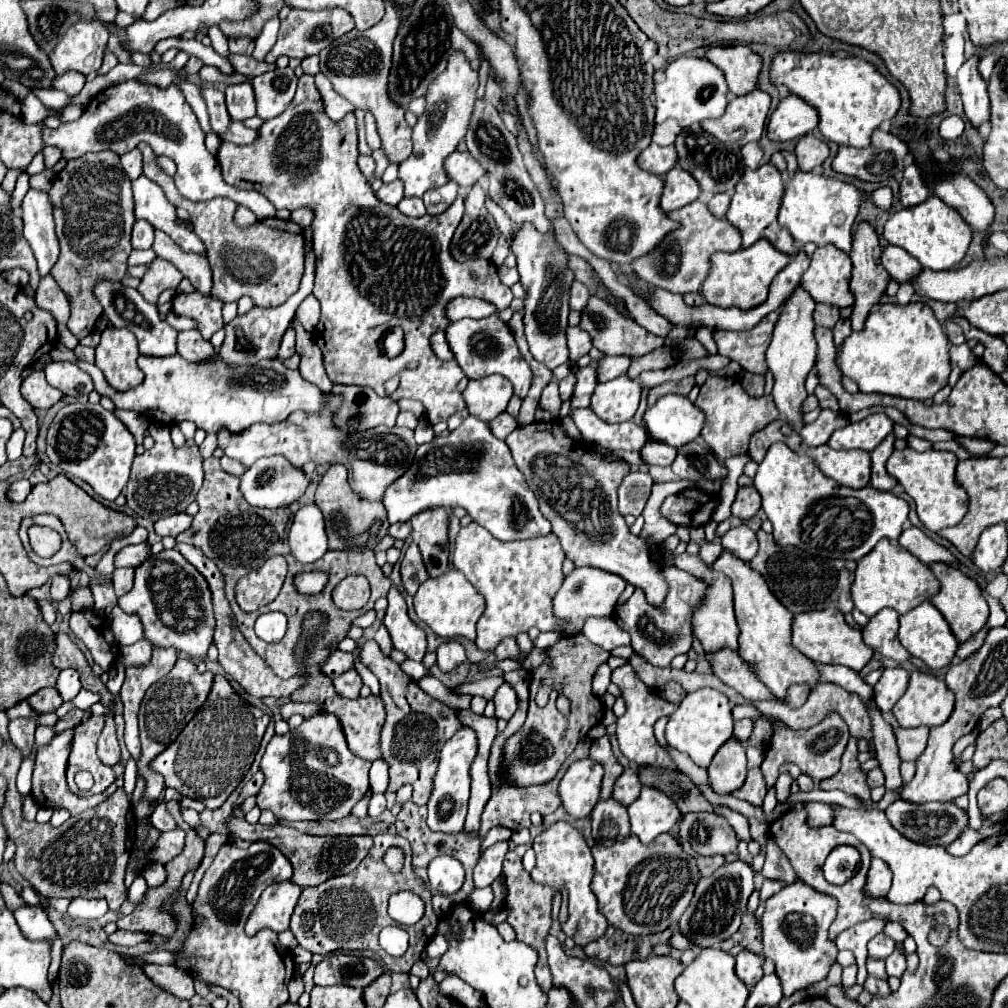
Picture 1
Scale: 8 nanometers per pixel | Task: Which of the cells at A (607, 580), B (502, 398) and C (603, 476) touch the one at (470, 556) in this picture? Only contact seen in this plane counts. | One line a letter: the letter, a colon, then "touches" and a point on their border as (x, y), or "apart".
A: touches (552, 605)
B: apart
C: touches (560, 542)

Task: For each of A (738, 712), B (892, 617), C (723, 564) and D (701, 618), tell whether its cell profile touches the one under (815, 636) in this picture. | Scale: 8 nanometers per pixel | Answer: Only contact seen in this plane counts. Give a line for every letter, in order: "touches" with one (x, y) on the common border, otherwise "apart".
A: apart
B: touches (865, 642)
C: touches (795, 645)
D: apart

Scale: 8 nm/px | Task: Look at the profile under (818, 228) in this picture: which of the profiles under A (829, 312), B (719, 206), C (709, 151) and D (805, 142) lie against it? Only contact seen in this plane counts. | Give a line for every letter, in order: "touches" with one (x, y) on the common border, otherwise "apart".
A: apart
B: apart
C: apart
D: touches (806, 171)

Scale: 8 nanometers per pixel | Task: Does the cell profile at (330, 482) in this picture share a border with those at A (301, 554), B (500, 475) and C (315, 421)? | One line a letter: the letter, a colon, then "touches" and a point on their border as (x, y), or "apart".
A: touches (324, 524)
B: touches (386, 512)
C: touches (351, 487)

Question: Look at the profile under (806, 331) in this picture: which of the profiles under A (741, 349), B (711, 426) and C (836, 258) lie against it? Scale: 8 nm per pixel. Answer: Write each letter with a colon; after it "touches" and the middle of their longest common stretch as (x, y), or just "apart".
A: touches (773, 326)
B: touches (775, 405)
C: touches (808, 293)

